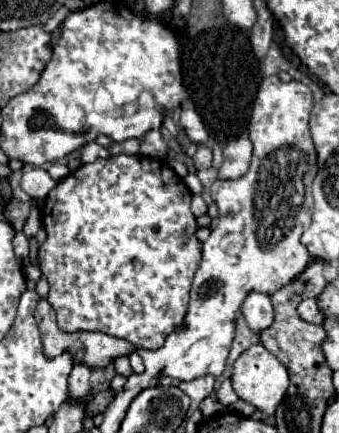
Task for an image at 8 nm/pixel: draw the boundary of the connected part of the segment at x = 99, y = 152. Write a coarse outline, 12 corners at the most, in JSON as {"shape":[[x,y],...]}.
{"shape":[[97,143],[81,149],[83,163],[109,159],[109,151]]}

